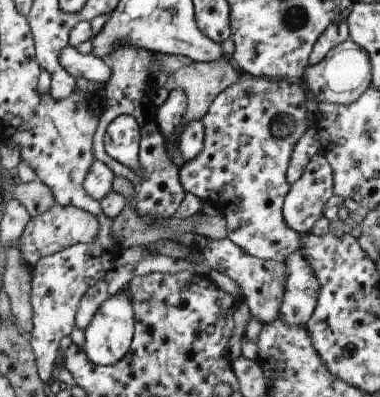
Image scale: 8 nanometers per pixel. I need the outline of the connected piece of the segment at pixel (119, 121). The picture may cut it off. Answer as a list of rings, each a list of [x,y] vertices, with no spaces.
[[[126,114],[114,117],[102,135],[104,152],[119,163],[136,161],[138,165],[139,140],[139,127],[134,117]]]

